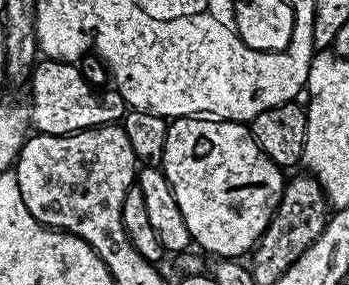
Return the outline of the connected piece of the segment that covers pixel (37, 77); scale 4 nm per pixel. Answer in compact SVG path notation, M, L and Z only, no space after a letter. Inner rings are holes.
M42 59L35 64L28 82L31 126L39 133L66 137L82 129L95 129L97 125L113 125L121 122L128 112L126 100L117 91L98 98L92 86L86 82L77 64L68 61Z

